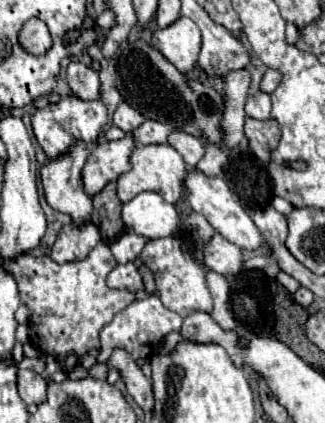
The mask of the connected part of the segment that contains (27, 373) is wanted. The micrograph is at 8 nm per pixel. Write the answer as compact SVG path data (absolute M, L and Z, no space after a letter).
M18 370L18 394L24 404L42 404L46 400L46 380L34 370Z

